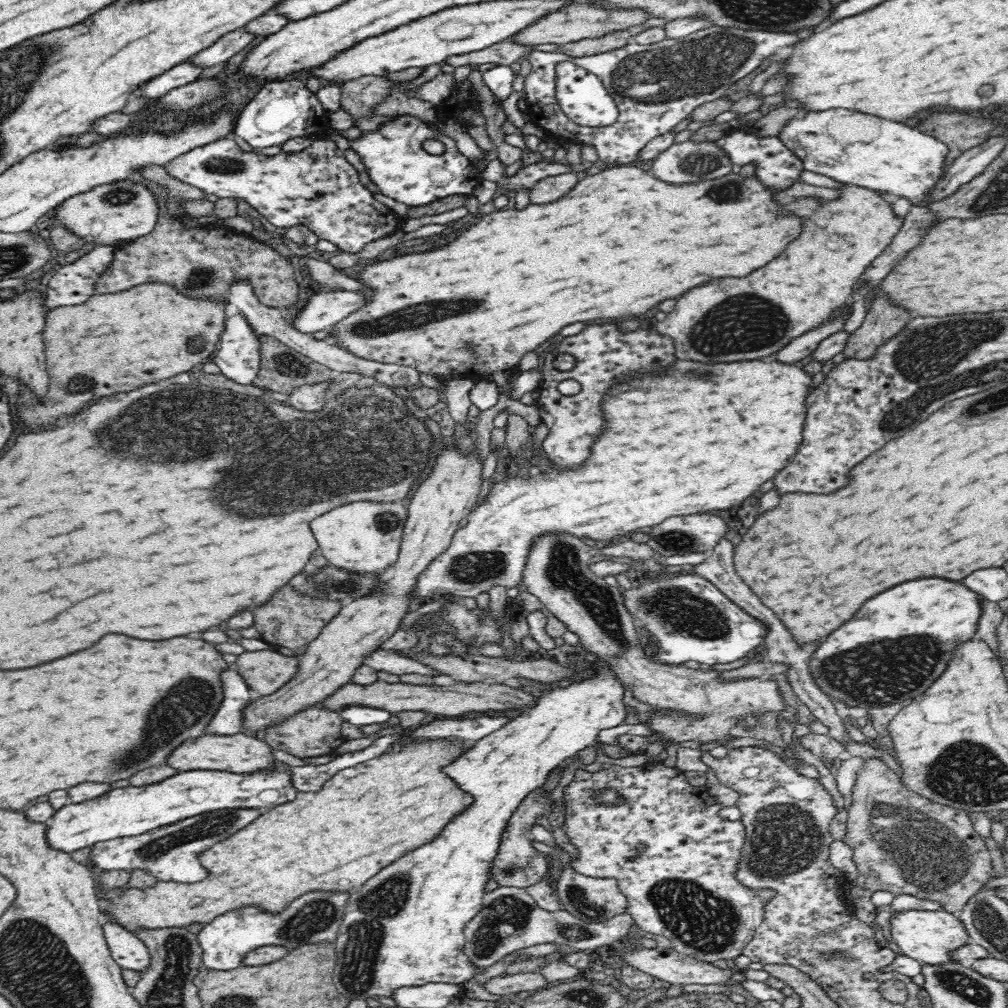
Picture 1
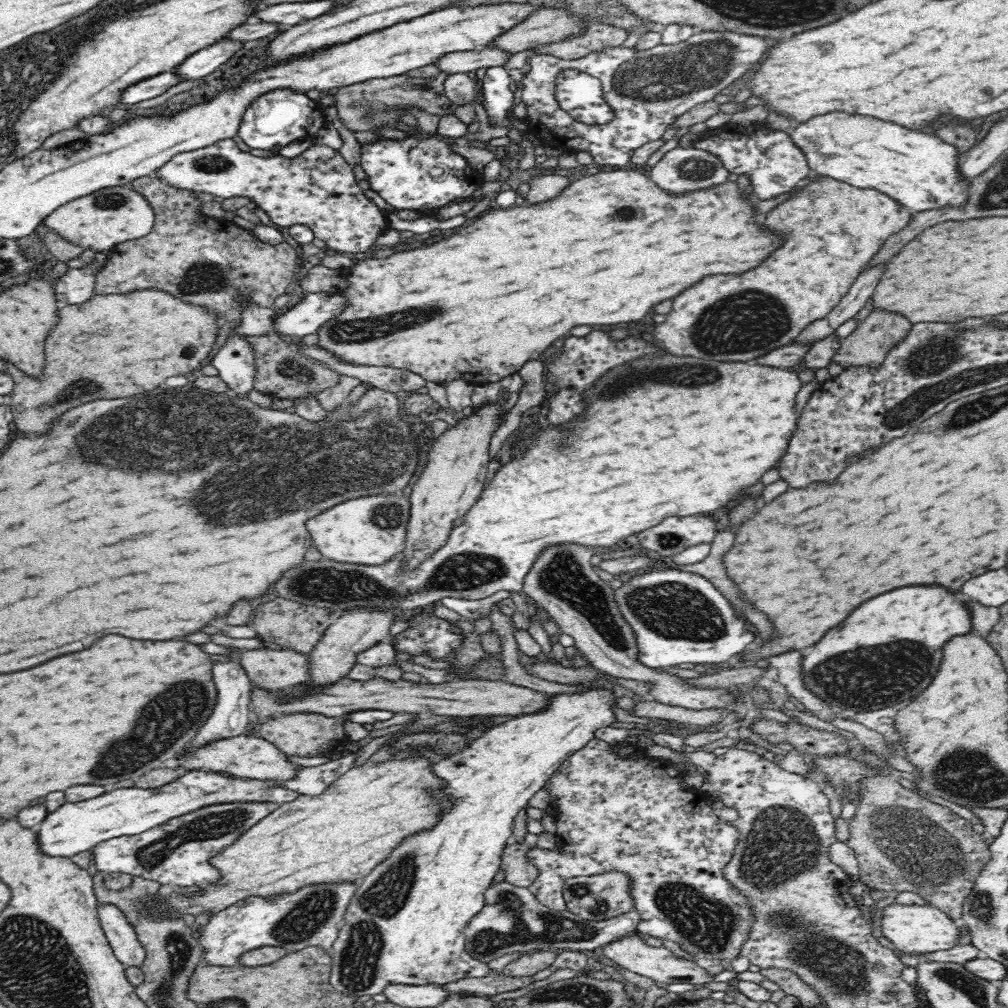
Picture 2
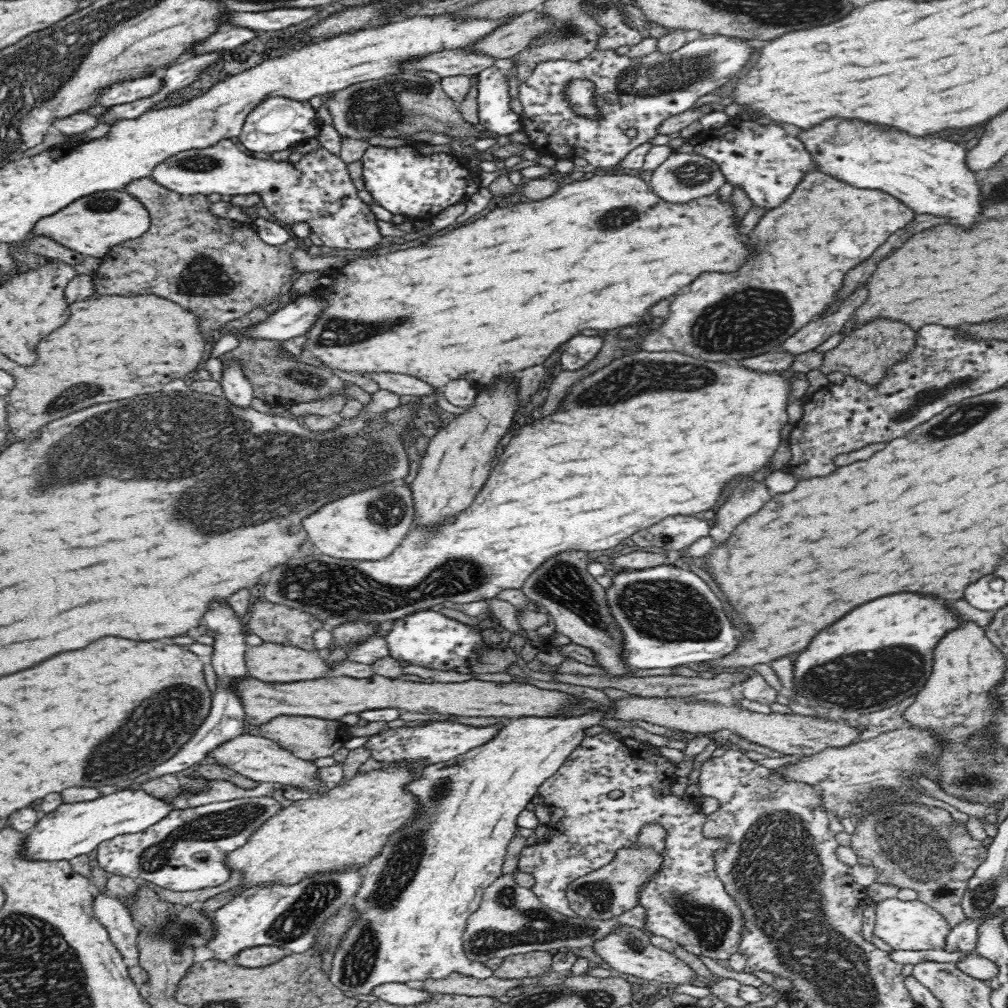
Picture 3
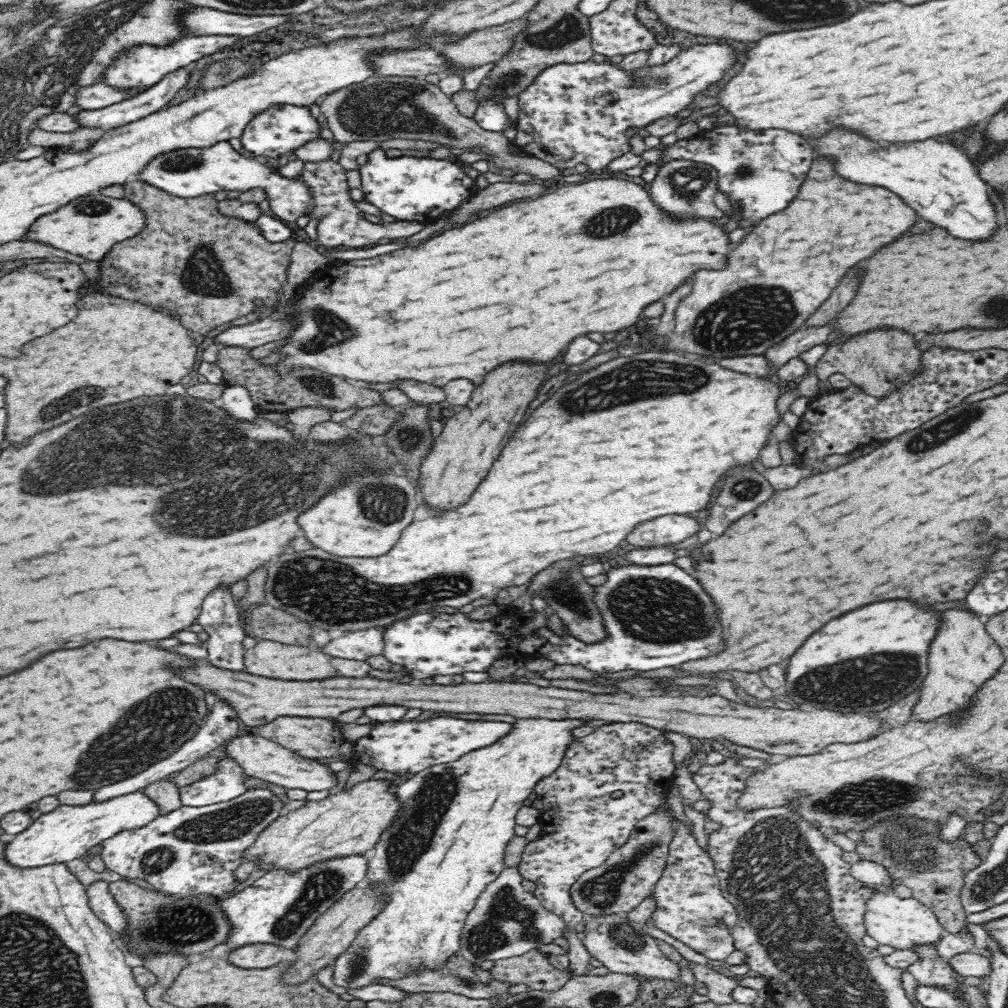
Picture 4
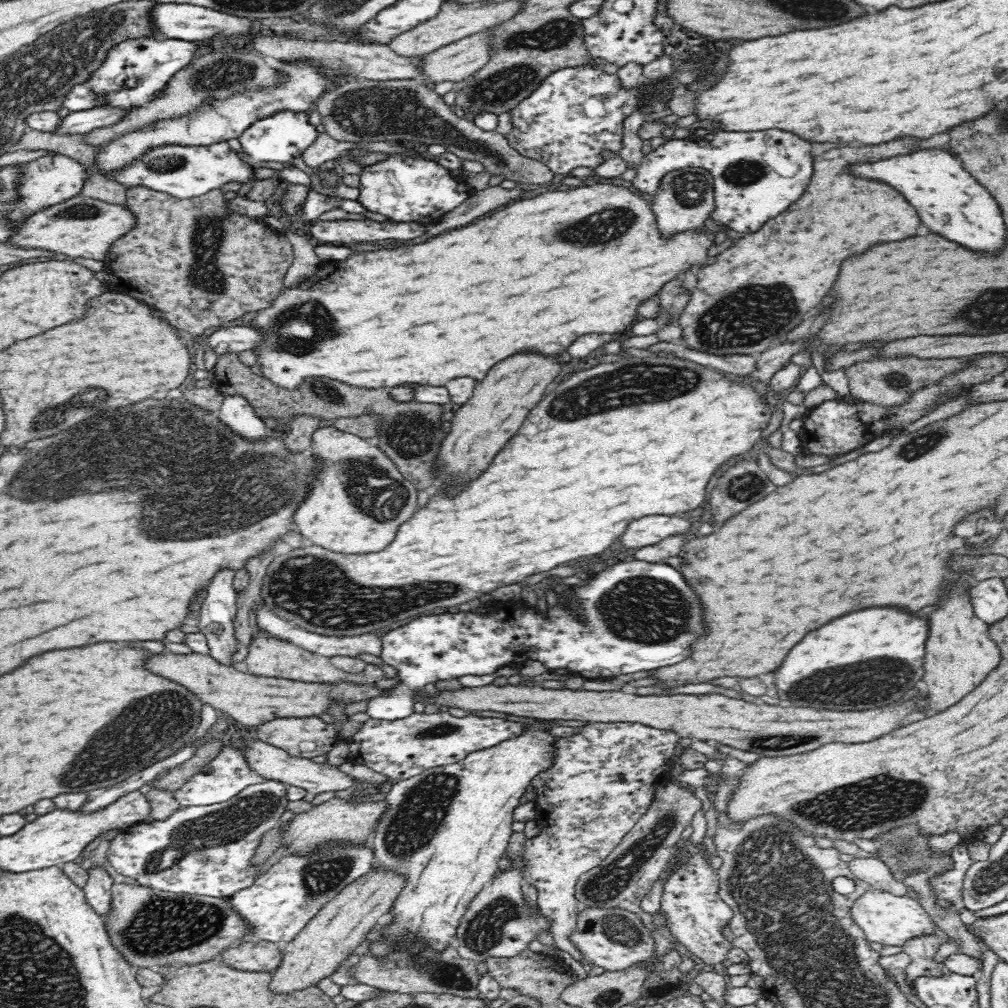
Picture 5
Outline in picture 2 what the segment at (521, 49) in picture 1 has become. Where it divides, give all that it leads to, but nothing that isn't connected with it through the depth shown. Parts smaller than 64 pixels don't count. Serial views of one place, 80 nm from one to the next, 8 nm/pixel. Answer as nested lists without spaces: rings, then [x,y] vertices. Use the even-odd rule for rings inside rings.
[[[483,47],[462,52],[446,52],[434,65],[447,75],[476,72],[480,68],[502,67],[510,55],[500,49]]]

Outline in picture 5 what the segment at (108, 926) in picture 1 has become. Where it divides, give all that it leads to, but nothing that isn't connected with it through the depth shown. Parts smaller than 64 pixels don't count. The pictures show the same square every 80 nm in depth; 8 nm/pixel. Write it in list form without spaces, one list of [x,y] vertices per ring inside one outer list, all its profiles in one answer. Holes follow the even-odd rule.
[[[102,865],[88,868],[88,879],[83,888],[86,901],[101,917],[110,910],[111,886],[114,879]]]

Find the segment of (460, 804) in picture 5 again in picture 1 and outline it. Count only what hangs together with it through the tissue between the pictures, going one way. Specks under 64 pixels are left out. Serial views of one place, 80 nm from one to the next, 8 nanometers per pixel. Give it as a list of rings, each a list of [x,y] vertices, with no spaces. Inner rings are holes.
[[[604,664],[596,668],[598,674],[588,680],[574,682],[571,686],[554,685],[552,692],[538,699],[538,704],[524,710],[492,734],[480,738],[444,772],[468,794],[472,794],[472,808],[464,808],[460,816],[452,818],[452,824],[444,828],[432,844],[424,844],[412,852],[406,852],[396,862],[382,868],[364,886],[352,890],[338,936],[333,943],[336,962],[333,968],[333,986],[349,1000],[355,998],[392,996],[396,988],[422,986],[428,983],[458,985],[470,981],[484,972],[464,954],[464,929],[470,920],[484,908],[486,884],[491,878],[493,860],[499,852],[500,841],[510,817],[520,803],[542,786],[550,775],[566,759],[597,742],[598,732],[627,722],[624,707],[624,688],[612,670]]]

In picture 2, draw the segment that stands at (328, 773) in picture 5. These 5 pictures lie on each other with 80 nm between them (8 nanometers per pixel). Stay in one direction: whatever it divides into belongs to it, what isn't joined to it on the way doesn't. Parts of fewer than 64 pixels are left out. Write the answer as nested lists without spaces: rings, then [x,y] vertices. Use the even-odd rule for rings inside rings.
[[[241,734],[235,737],[220,739],[208,744],[208,746],[196,750],[188,758],[180,758],[180,764],[186,768],[210,768],[218,772],[228,772],[234,776],[240,776],[241,779],[254,779],[263,781],[286,782],[292,780],[302,766],[294,764],[289,760],[289,756],[282,752],[271,742],[262,737],[256,737],[248,734]]]

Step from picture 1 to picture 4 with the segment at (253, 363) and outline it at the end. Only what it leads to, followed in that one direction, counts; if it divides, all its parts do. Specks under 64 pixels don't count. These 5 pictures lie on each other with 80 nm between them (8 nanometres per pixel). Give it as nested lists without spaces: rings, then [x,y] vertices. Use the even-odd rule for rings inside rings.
[[[240,385],[224,386],[219,404],[233,420],[250,424],[258,420],[258,412],[255,411],[256,407],[250,393]]]

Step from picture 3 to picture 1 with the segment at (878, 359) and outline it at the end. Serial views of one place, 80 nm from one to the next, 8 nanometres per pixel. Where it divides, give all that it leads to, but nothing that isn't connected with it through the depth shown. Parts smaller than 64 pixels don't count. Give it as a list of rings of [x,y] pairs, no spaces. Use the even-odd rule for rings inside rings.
[[[886,296],[876,297],[860,328],[849,334],[842,350],[844,360],[873,359],[885,342],[902,332],[908,320],[912,314],[904,308],[890,304]]]

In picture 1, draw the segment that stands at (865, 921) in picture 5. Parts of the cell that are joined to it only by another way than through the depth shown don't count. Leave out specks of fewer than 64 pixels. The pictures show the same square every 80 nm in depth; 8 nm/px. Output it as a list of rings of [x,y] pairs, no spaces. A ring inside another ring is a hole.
[[[900,910],[890,918],[891,940],[896,942],[904,956],[922,964],[944,964],[950,961],[950,952],[970,942],[966,927],[958,914],[940,910]]]

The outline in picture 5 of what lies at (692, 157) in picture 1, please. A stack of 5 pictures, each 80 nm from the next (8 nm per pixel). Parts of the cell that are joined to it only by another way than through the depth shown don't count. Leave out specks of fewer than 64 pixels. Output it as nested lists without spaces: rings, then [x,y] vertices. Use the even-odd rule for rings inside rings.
[[[698,167],[670,172],[668,176],[664,177],[663,183],[659,184],[652,200],[652,210],[656,214],[656,222],[658,222],[660,234],[664,234],[664,238],[707,225],[706,218],[714,211],[714,208],[713,177],[703,168]]]

